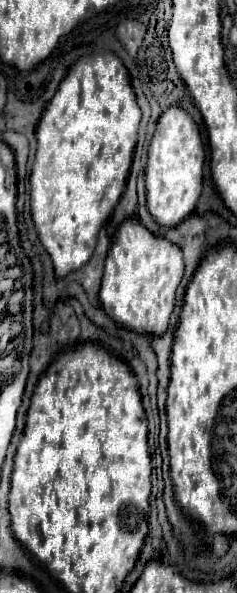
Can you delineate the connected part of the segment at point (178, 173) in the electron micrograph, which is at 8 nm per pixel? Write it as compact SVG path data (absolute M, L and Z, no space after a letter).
M171 105L157 121L145 169L147 207L159 225L173 227L189 213L193 213L201 195L203 163L205 163L205 151L197 123L185 109L181 109L179 105Z

